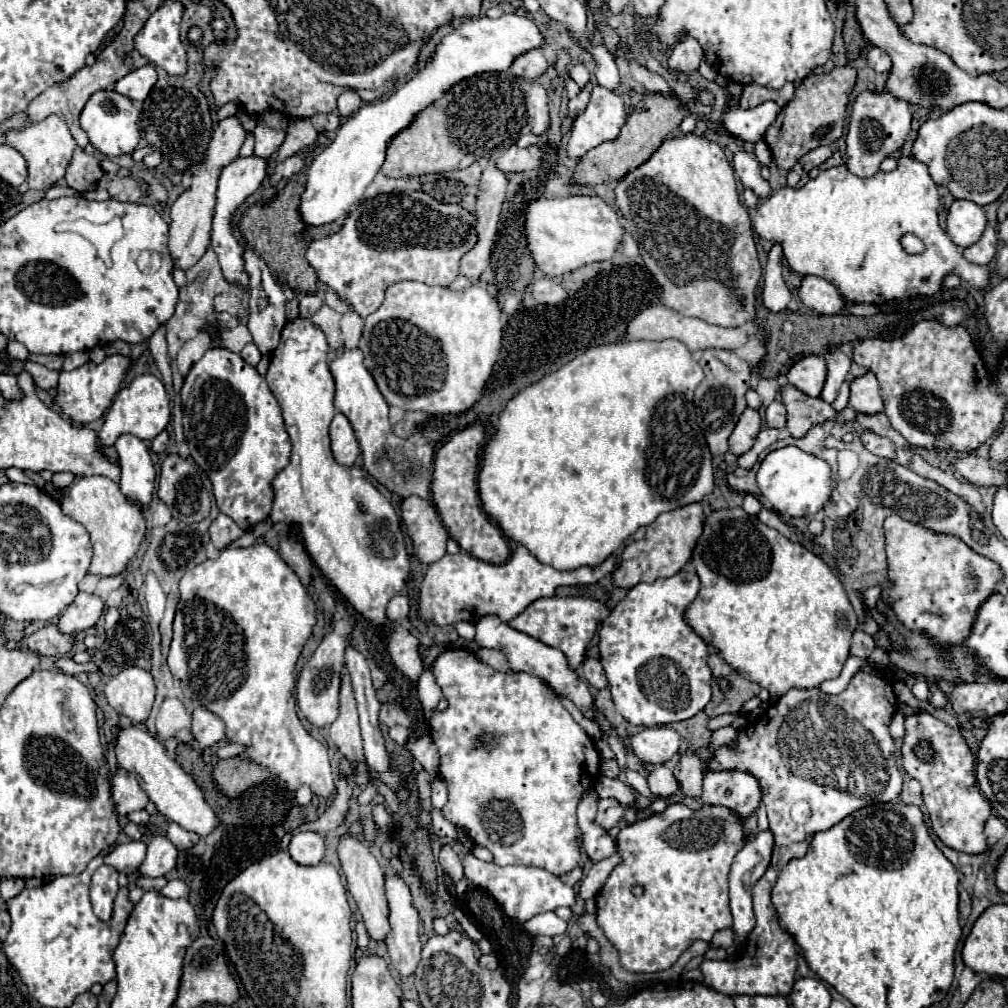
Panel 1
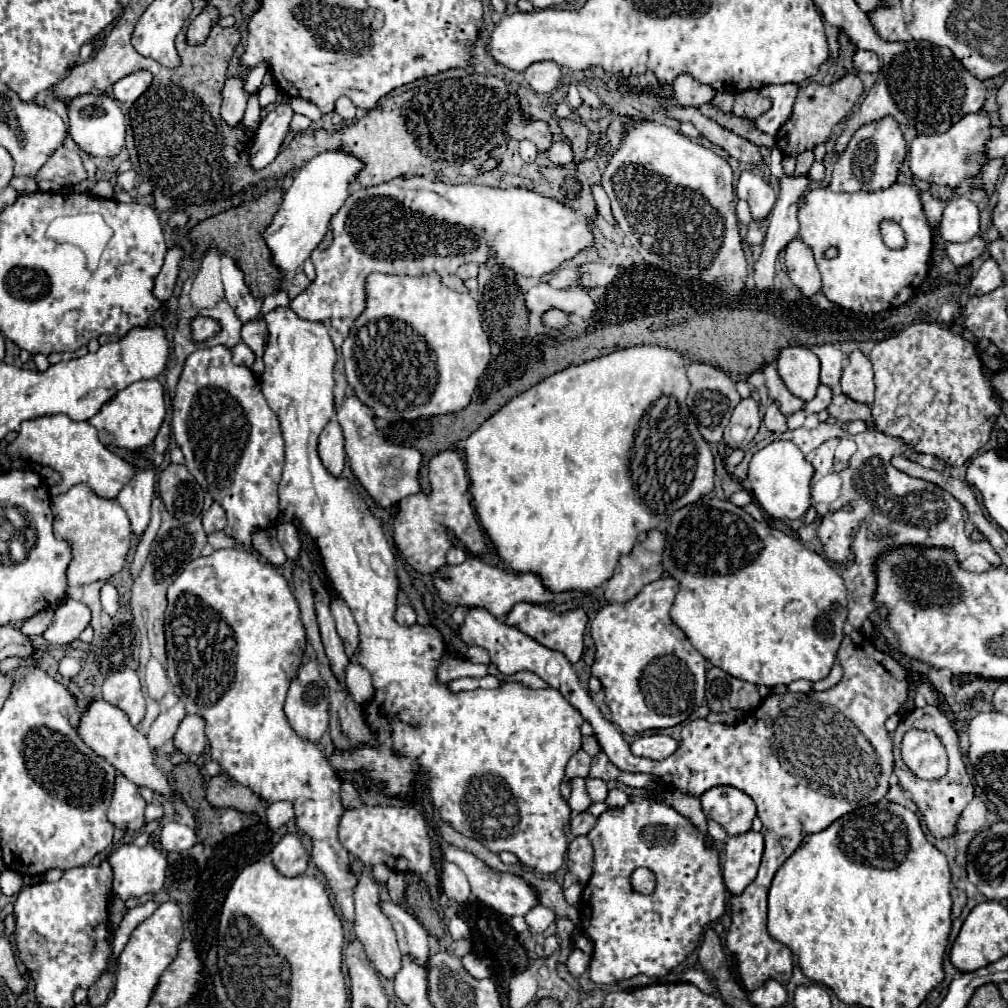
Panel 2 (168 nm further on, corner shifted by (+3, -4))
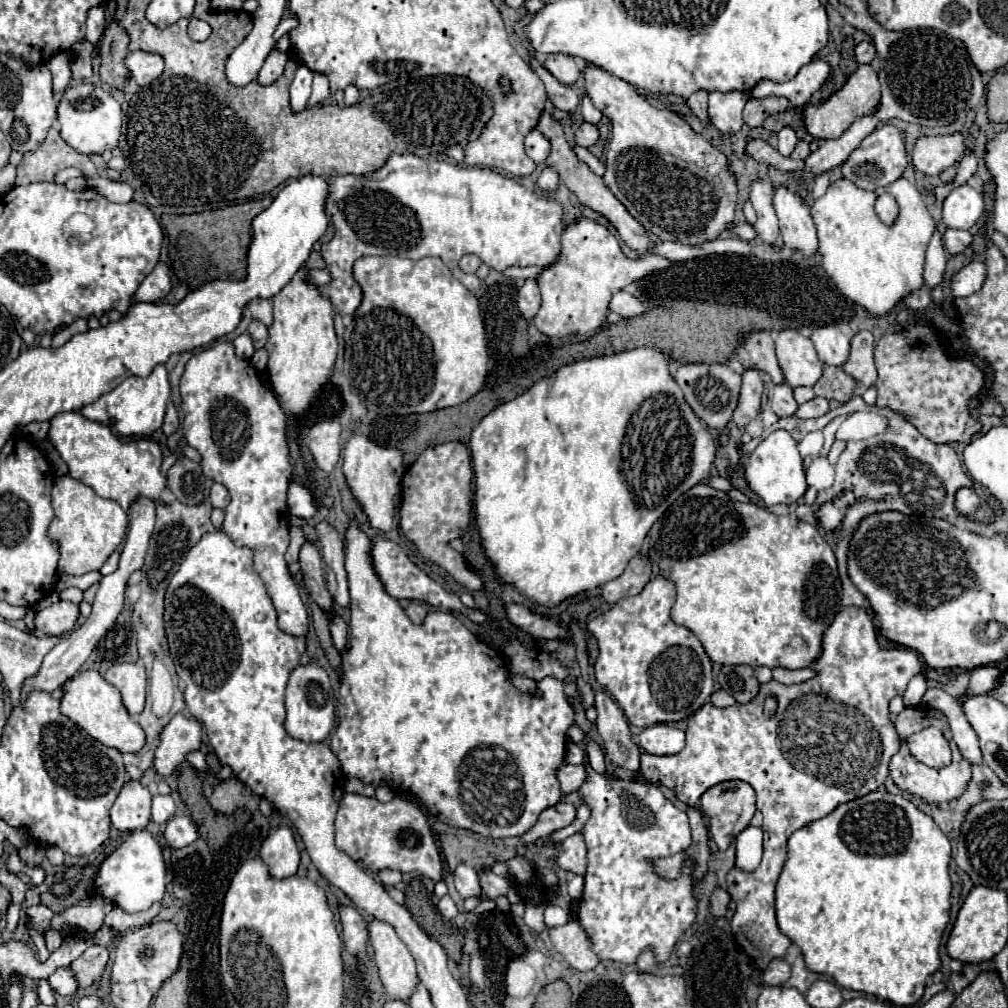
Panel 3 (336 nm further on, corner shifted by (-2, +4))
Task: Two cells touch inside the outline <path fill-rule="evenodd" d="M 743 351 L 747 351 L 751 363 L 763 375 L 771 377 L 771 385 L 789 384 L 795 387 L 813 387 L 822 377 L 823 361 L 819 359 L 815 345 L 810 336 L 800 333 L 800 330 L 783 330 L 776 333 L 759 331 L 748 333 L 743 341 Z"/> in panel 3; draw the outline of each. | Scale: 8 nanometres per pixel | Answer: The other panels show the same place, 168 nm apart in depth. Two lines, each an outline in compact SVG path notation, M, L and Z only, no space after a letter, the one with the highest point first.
M783 330L773 333L776 357L782 369L783 376L791 388L813 387L822 377L824 368L823 361L819 359L815 345L810 336L800 333L800 330Z
M759 331L748 333L743 341L743 351L747 351L751 363L763 375L771 377L771 385L785 385L787 380L783 376L776 357L776 348L773 332Z

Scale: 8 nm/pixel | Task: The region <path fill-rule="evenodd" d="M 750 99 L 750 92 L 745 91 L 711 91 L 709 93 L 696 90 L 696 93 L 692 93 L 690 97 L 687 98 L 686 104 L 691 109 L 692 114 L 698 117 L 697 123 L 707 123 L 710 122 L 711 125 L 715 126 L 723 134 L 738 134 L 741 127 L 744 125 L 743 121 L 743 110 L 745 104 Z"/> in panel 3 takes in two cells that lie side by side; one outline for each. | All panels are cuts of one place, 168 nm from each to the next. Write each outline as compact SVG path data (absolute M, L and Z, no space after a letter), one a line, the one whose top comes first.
M696 90L696 93L692 93L690 97L687 98L686 104L691 109L692 114L698 117L697 123L707 123L708 122L708 93L702 90Z
M711 91L708 93L708 122L723 134L738 134L744 125L743 110L750 99L750 92Z

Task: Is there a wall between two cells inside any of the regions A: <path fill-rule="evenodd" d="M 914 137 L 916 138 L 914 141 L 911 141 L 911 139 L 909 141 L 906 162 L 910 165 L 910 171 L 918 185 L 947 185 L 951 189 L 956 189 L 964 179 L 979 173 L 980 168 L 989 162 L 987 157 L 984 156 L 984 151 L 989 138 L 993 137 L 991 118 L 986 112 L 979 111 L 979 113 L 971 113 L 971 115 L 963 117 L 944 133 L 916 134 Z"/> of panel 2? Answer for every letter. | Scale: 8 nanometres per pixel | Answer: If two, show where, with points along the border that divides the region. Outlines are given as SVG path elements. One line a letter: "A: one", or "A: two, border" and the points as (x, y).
A: one

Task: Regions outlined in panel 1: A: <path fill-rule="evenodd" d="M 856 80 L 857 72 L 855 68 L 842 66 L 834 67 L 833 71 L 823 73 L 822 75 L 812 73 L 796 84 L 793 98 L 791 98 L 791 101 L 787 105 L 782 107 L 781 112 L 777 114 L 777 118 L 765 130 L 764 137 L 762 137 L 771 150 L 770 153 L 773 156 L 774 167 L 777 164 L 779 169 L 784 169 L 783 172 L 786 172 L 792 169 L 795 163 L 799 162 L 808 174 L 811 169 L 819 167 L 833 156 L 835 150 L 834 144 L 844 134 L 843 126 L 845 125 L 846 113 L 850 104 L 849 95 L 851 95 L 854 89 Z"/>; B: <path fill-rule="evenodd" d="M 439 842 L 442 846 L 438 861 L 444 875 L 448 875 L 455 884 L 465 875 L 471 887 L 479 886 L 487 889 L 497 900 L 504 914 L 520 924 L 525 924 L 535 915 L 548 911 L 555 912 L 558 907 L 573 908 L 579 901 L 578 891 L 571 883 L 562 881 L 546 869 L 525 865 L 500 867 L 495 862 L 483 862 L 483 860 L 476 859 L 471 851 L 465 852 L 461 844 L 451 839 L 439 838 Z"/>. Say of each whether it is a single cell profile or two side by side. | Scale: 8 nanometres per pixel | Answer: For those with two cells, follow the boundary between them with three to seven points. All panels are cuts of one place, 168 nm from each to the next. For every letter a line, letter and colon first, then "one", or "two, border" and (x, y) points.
A: two, border (833, 147), (831, 145), (821, 145), (813, 148), (797, 161)
B: two, border (442, 845), (446, 843), (456, 853), (463, 867), (464, 874)

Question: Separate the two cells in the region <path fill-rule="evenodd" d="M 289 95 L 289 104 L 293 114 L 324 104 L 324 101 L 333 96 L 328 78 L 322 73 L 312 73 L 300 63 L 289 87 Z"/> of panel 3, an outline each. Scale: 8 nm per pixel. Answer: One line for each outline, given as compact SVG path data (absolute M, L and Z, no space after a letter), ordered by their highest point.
M298 63L291 86L289 87L289 104L293 114L301 113L308 108L308 100L312 95L312 79L314 73L305 65Z
M322 73L314 74L312 79L312 95L308 100L308 108L324 104L329 97L333 96L330 90L328 78Z

